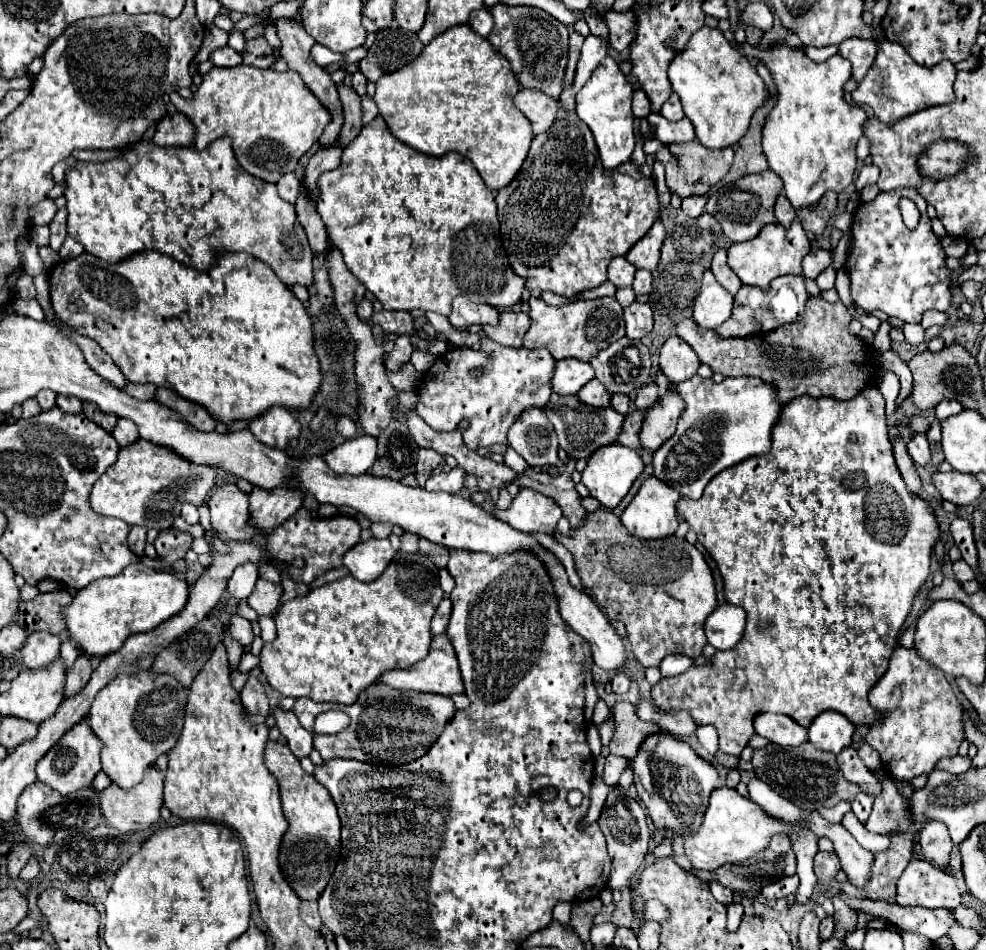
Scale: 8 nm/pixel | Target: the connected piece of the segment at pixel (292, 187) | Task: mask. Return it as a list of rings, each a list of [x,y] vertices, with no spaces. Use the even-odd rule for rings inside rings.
[[[296,173],[284,175],[276,185],[278,185],[278,195],[280,195],[284,201],[288,201],[288,203],[294,203],[294,201],[296,201],[298,187],[300,187],[300,179],[296,177]]]

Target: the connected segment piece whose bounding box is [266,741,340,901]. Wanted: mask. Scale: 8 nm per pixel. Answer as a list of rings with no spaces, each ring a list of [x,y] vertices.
[[[268,741],[266,767],[280,783],[282,811],[288,819],[288,831],[280,845],[280,869],[294,893],[304,901],[316,901],[328,885],[340,859],[340,817],[328,791],[308,775],[286,745]]]

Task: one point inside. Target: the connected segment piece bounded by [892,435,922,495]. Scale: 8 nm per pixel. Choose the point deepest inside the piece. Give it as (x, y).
(905, 464)

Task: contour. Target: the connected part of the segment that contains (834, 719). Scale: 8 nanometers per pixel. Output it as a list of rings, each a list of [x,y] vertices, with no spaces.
[[[826,711],[824,715],[818,715],[810,729],[808,729],[808,741],[814,747],[820,747],[822,751],[830,751],[830,753],[840,753],[844,747],[848,747],[852,743],[852,733],[854,733],[854,725],[848,723],[848,719],[844,719],[844,715],[836,713],[836,711]]]

